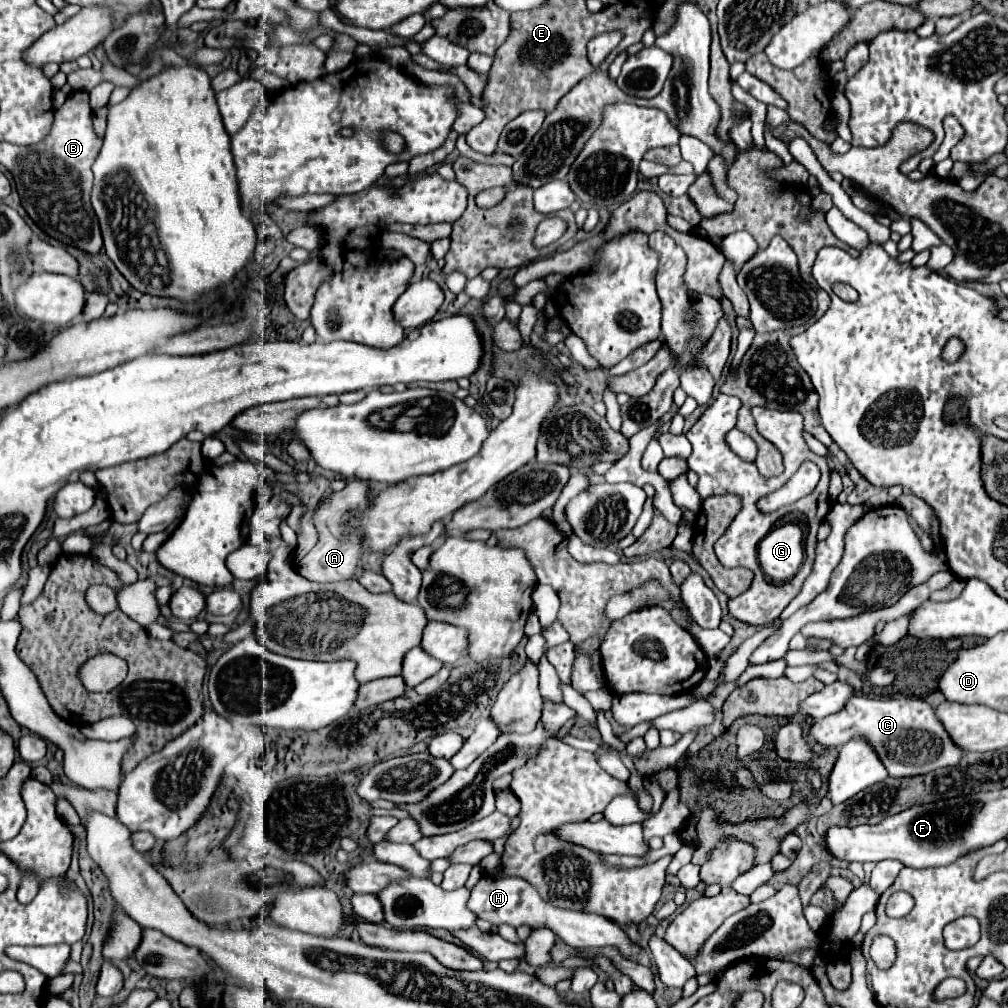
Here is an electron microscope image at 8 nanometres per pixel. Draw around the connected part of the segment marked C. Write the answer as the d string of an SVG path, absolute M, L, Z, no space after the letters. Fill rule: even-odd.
M855 695L855 698L849 700L847 708L843 708L843 712L817 720L811 726L811 736L825 748L837 748L837 746L845 744L851 736L867 736L875 744L875 750L879 752L879 758L883 760L889 776L895 776L895 778L917 776L923 772L933 772L937 768L945 768L945 766L957 766L961 762L961 758L965 756L965 752L951 740L951 736L947 734L941 720L935 716L935 708L924 698L917 696L900 695L898 698L890 698L890 700L878 700L871 695Z

